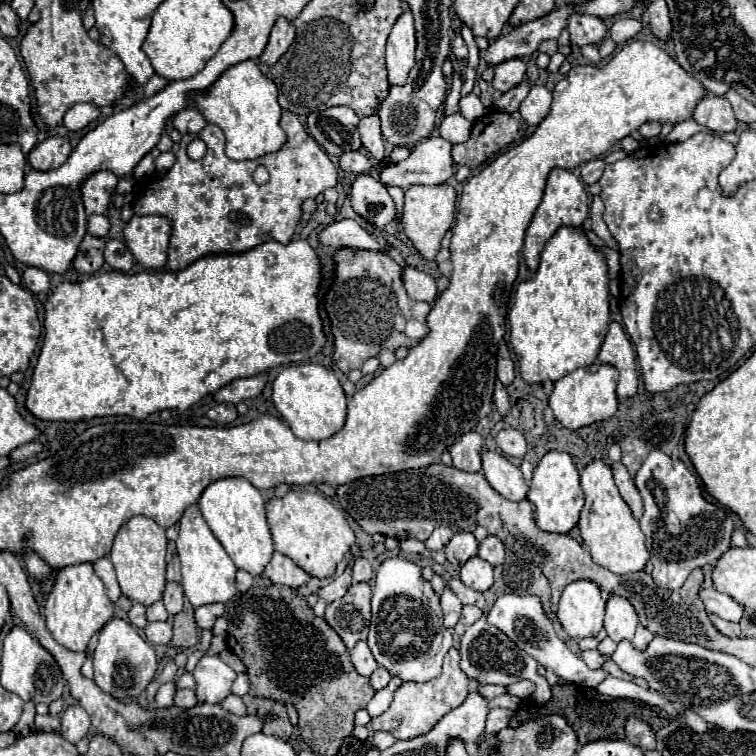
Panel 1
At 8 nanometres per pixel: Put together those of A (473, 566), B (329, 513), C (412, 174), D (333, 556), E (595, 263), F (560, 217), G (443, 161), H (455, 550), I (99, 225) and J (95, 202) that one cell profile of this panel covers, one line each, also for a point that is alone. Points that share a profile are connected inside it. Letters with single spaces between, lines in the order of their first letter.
A
B D
C G
E
F
H
I
J

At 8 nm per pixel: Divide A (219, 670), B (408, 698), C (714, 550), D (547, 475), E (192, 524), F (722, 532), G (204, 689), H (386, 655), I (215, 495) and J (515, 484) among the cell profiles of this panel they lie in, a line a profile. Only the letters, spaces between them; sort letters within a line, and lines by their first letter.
A G
B
C F
D
E
H
I
J

